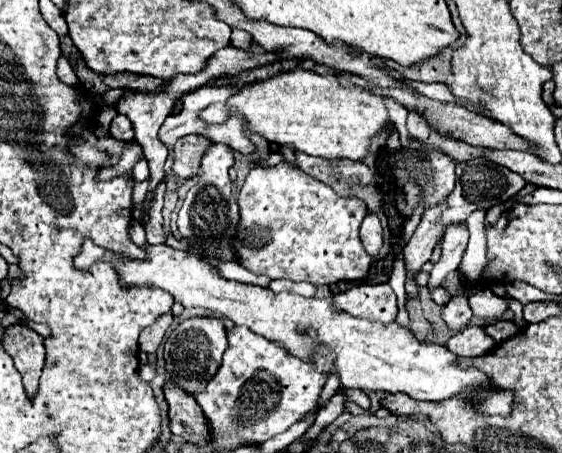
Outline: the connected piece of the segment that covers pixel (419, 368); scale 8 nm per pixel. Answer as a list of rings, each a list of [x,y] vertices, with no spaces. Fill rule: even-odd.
[[[85,238],[73,264],[77,270],[89,270],[95,262],[107,262],[117,270],[123,288],[161,288],[183,308],[199,308],[203,316],[211,318],[229,318],[235,326],[247,326],[255,334],[269,338],[305,362],[317,354],[319,346],[325,346],[337,356],[327,378],[337,374],[343,388],[359,388],[363,392],[381,390],[391,394],[405,392],[407,396],[425,402],[445,400],[457,394],[479,396],[479,412],[509,416],[513,402],[509,392],[489,392],[489,380],[479,370],[461,370],[453,364],[457,356],[445,346],[423,344],[409,328],[399,326],[397,322],[377,324],[353,318],[351,314],[337,310],[333,298],[301,298],[289,292],[275,294],[263,286],[227,280],[195,254],[173,250],[165,244],[147,244],[141,248],[145,258],[127,258],[97,246],[91,238]],[[309,330],[315,330],[315,338],[309,336]]]

